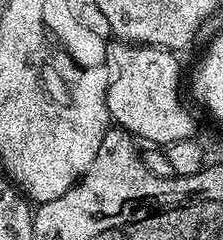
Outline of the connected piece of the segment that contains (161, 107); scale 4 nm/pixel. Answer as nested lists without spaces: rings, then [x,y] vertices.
[[[111,43],[107,46],[107,109],[111,120],[120,129],[144,142],[154,143],[160,147],[172,145],[186,137],[194,138],[195,117],[183,106],[183,97],[179,94],[179,61],[169,49],[158,49],[155,45],[133,45],[130,43]]]

